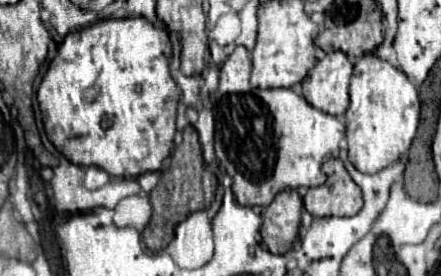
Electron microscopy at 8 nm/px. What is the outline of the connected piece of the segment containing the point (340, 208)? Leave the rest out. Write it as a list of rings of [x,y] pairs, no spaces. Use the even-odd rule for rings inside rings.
[[[327,159],[323,163],[327,181],[311,187],[303,197],[305,209],[313,217],[351,217],[363,207],[361,187],[355,185],[341,159]]]

